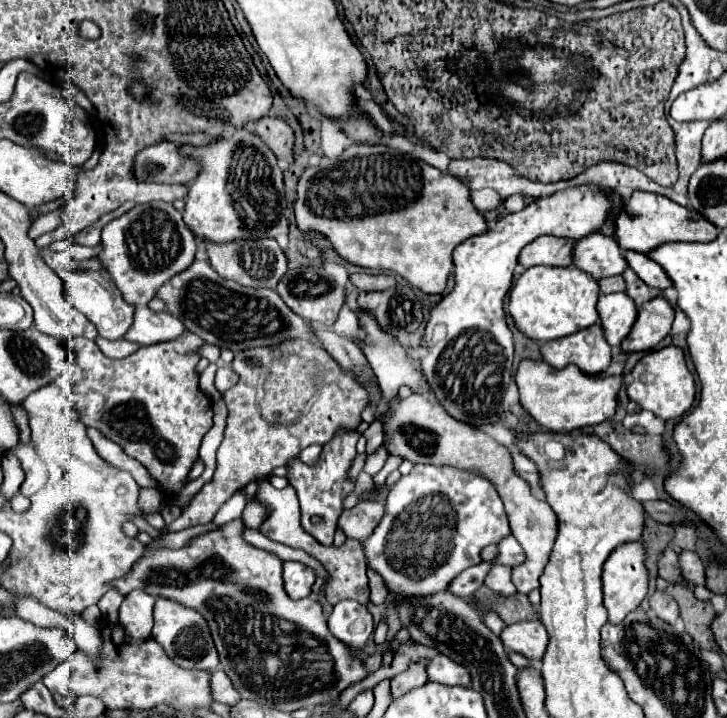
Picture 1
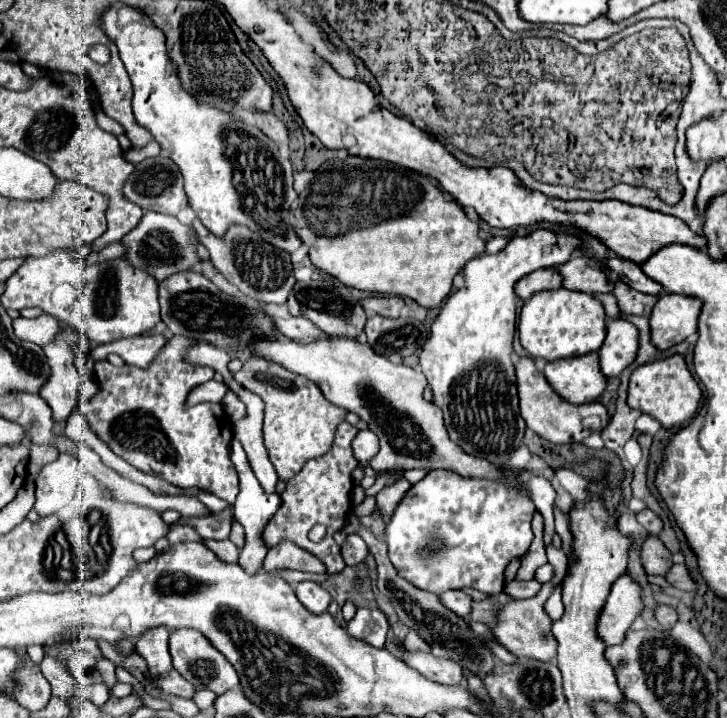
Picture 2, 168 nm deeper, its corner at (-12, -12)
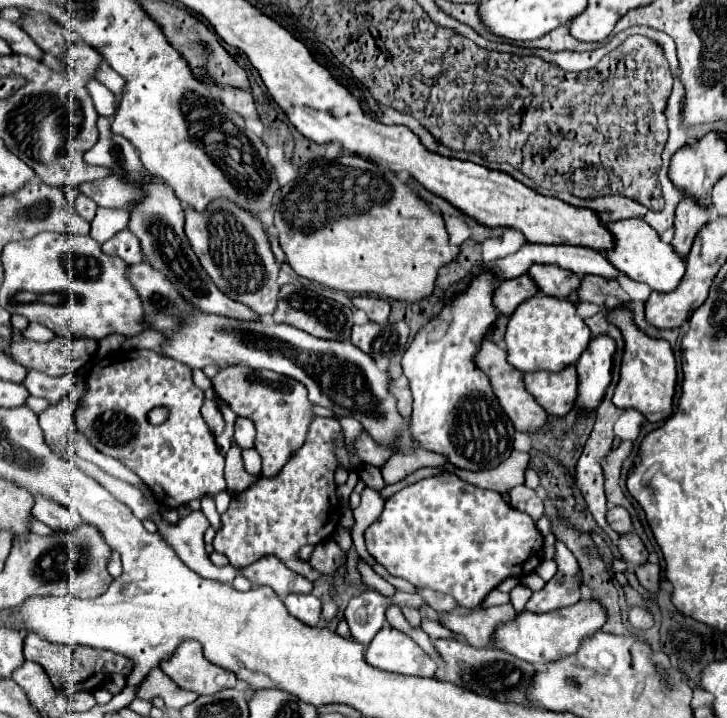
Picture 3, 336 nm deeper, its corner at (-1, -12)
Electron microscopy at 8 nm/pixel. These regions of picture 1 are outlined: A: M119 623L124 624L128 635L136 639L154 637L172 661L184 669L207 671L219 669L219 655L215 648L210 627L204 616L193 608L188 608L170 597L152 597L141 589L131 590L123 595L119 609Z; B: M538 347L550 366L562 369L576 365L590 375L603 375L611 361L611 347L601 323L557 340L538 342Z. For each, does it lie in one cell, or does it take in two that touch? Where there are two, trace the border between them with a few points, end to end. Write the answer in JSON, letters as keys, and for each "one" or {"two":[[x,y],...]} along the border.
{"A":{"two":[[155,597],[152,607],[153,623],[150,632],[151,636]]},"B":"one"}

